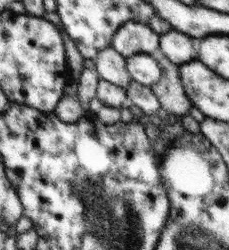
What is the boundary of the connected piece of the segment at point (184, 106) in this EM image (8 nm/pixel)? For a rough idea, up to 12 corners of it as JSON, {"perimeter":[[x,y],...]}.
{"perimeter":[[159,49],[162,77],[152,92],[171,118],[193,106],[184,93],[179,66]]}

